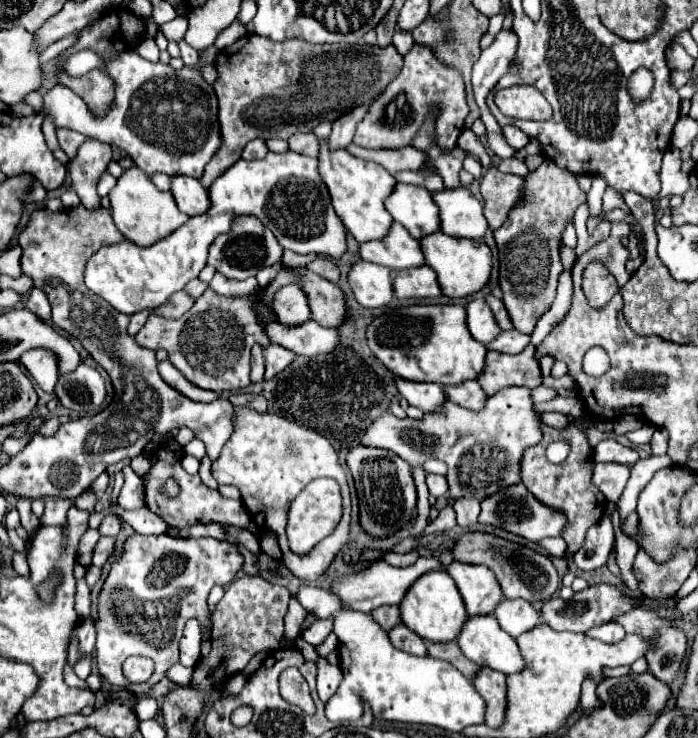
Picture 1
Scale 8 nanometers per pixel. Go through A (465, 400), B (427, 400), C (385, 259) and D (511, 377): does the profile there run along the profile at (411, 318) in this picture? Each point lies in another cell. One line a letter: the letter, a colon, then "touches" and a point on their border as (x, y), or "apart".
A: touches (459, 382)
B: touches (418, 381)
C: apart
D: touches (483, 366)

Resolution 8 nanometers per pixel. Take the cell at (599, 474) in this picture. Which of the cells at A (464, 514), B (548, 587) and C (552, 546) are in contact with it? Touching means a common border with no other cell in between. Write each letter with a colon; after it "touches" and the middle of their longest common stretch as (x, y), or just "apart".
A: apart
B: apart
C: apart

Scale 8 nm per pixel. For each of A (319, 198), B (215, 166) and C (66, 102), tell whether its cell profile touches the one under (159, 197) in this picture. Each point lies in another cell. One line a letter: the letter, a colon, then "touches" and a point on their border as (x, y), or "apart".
A: touches (157, 240)
B: apart
C: touches (143, 171)

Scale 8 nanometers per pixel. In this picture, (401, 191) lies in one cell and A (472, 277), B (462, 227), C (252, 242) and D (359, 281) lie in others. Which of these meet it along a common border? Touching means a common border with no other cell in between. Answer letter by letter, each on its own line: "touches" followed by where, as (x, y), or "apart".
A: touches (429, 234)
B: touches (438, 209)
C: apart
D: apart

